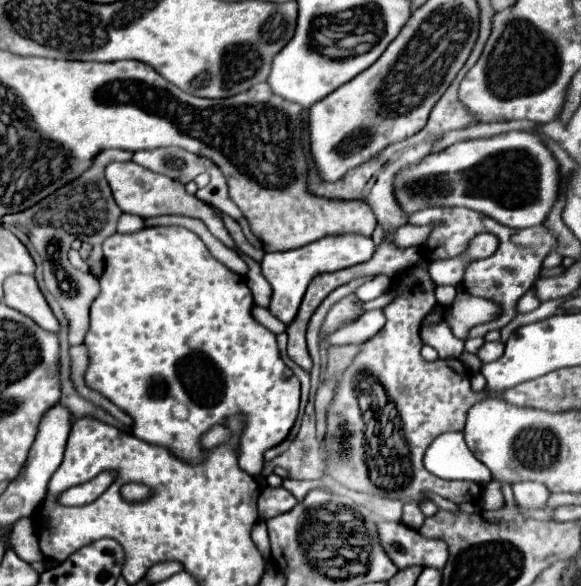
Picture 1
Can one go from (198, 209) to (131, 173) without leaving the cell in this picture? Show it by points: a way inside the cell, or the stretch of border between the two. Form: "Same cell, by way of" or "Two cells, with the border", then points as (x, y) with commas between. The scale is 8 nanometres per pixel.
Same cell, by way of (148, 197), (139, 204), (135, 187)

